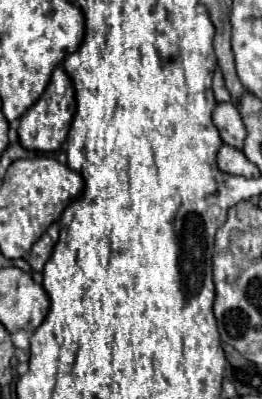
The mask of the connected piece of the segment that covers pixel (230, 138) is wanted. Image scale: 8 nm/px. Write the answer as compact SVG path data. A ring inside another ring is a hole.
M231 102L225 104L217 104L217 108L213 110L213 124L217 126L221 140L237 150L243 150L243 142L245 142L245 126L241 122L241 116L237 112L237 108Z

